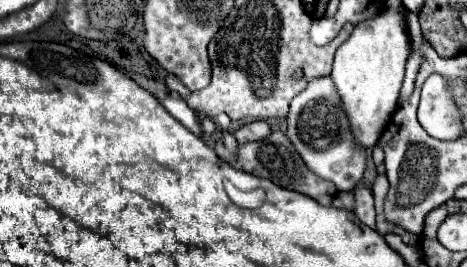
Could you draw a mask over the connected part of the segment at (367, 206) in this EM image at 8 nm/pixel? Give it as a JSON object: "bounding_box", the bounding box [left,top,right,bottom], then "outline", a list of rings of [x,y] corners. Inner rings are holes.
{"bounding_box":[352,186,376,228],"outline":[[[356,186],[352,192],[356,198],[356,206],[354,206],[356,218],[360,218],[360,222],[368,224],[370,228],[376,228],[376,210],[374,210],[372,190],[368,186]]]}

